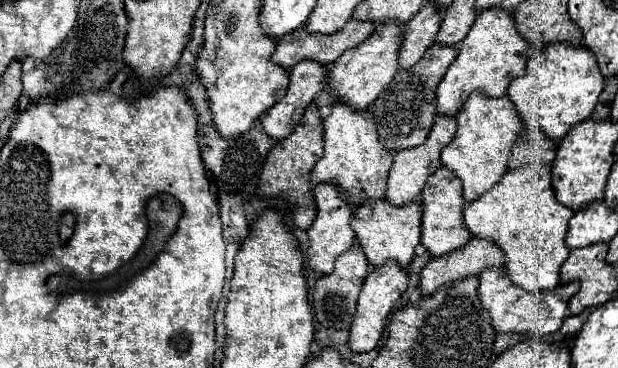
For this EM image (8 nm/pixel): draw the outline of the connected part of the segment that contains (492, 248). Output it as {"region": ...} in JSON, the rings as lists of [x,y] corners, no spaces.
{"region":[[[471,237],[469,243],[457,249],[455,253],[449,253],[447,257],[433,257],[423,267],[419,285],[427,295],[445,283],[453,283],[469,275],[479,275],[481,271],[503,263],[505,263],[505,253],[497,249],[495,243]]]}

